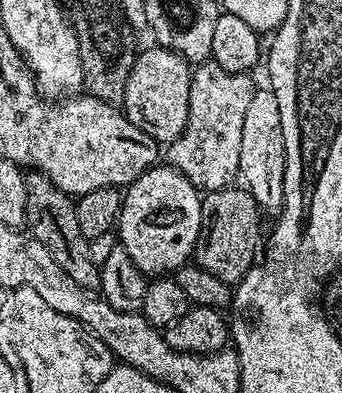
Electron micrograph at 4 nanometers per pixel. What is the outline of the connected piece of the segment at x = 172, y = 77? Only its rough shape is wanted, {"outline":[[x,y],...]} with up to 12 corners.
{"outline":[[142,48],[123,112],[158,143],[187,127],[193,75],[175,51]]}

